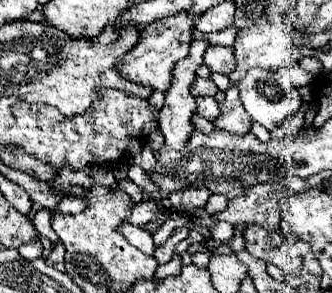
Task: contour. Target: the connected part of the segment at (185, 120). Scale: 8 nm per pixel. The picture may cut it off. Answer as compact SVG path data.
M195 39L191 41L191 51L185 59L181 59L175 69L173 69L173 83L169 87L169 91L165 93L165 105L161 107L159 111L159 123L161 123L161 131L163 131L163 137L165 137L165 143L177 151L181 151L181 147L185 147L185 143L189 141L189 135L193 133L195 125L191 121L191 117L195 115L197 111L197 103L195 103L195 97L191 95L191 81L195 79L195 69L203 63L203 53L207 49L209 41L205 39Z

